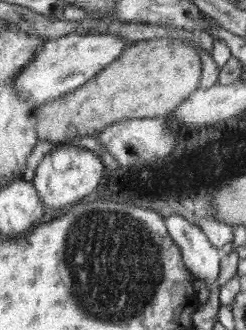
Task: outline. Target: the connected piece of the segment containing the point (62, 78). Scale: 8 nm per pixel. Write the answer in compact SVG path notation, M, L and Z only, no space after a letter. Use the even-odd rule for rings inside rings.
M66 34L56 39L49 40L45 43L41 53L30 61L28 66L20 72L17 78L17 88L19 92L29 100L32 100L36 107L40 104L51 102L52 100L61 98L63 95L70 93L82 87L87 81L95 78L98 73L101 73L108 65L115 62L127 49L127 46L134 42L126 41L119 34Z

